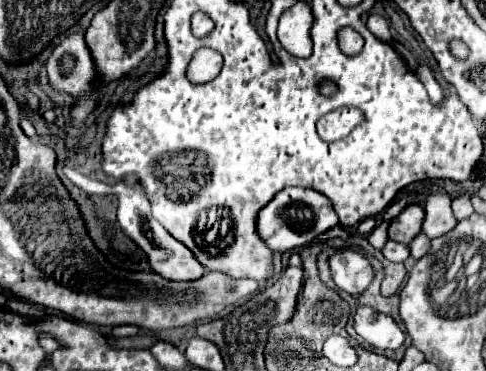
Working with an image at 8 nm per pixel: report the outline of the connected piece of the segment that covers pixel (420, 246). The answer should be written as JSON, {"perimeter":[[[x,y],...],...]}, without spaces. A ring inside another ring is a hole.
{"perimeter":[[[419,232],[413,240],[411,240],[411,244],[409,244],[409,250],[411,250],[411,256],[415,258],[415,260],[419,260],[423,254],[427,254],[427,250],[429,250],[429,238],[423,234],[423,232]]]}

